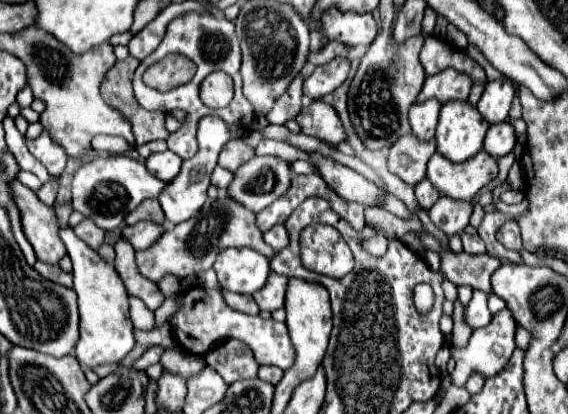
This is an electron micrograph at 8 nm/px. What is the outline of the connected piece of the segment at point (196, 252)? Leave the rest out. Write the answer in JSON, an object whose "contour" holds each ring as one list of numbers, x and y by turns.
{"contour":[[220,195,218,201,200,209,200,213,192,219,164,231,160,241,156,241,144,251,136,251,138,271,154,283,162,281,164,275,174,275,178,279,184,279,188,275,200,275,214,265,216,255,226,247,252,247,266,255,270,261,273,251,262,239,262,231,256,227,254,219,256,215,244,205,232,201,228,195]]}

